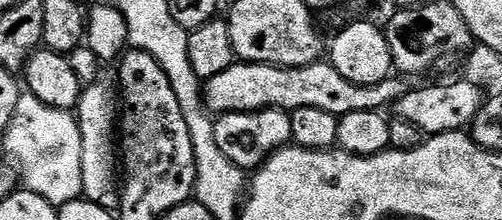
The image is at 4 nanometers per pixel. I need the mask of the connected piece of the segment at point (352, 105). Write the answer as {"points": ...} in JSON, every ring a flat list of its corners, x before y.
{"points":[[236,60,232,66,225,68,225,72,206,79,203,87,203,100,208,111,215,116,252,114,258,110,286,110,290,112,301,108,321,108,321,112,329,112,334,118,341,119,349,112,382,111,384,108,394,107,395,102,401,100,401,96,405,96,405,92,409,89,408,83,402,81,406,82,402,77,392,76,381,80,381,84,358,86,345,80,345,76,341,76,341,72,337,72,337,68,327,60,320,60,304,66,271,66,267,62]]}

